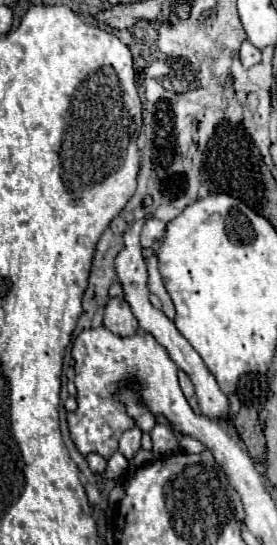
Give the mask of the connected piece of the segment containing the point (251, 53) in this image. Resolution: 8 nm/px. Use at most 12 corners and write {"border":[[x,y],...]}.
{"border":[[249,40],[241,44],[241,64],[245,68],[261,62],[261,50]]}

